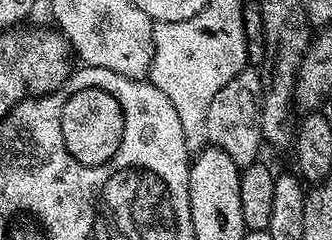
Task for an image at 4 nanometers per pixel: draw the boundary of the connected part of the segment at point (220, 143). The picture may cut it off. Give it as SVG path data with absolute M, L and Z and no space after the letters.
M247 68L220 92L216 92L216 97L212 104L208 104L208 116L206 117L206 140L207 143L216 148L220 148L232 156L232 160L238 167L250 166L253 162L259 161L258 149L264 146L262 136L262 76L257 69Z

